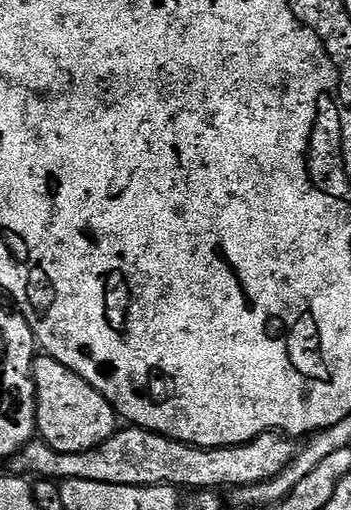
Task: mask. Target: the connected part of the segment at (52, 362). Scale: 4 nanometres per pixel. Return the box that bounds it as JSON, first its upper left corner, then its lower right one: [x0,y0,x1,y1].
[34,356,120,453]

